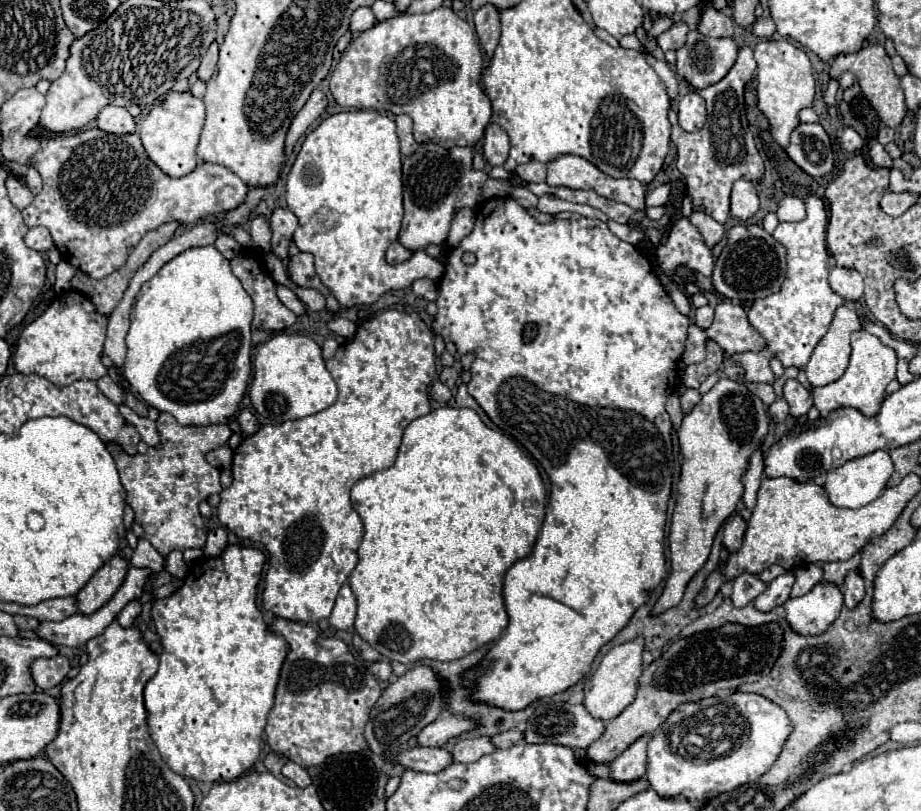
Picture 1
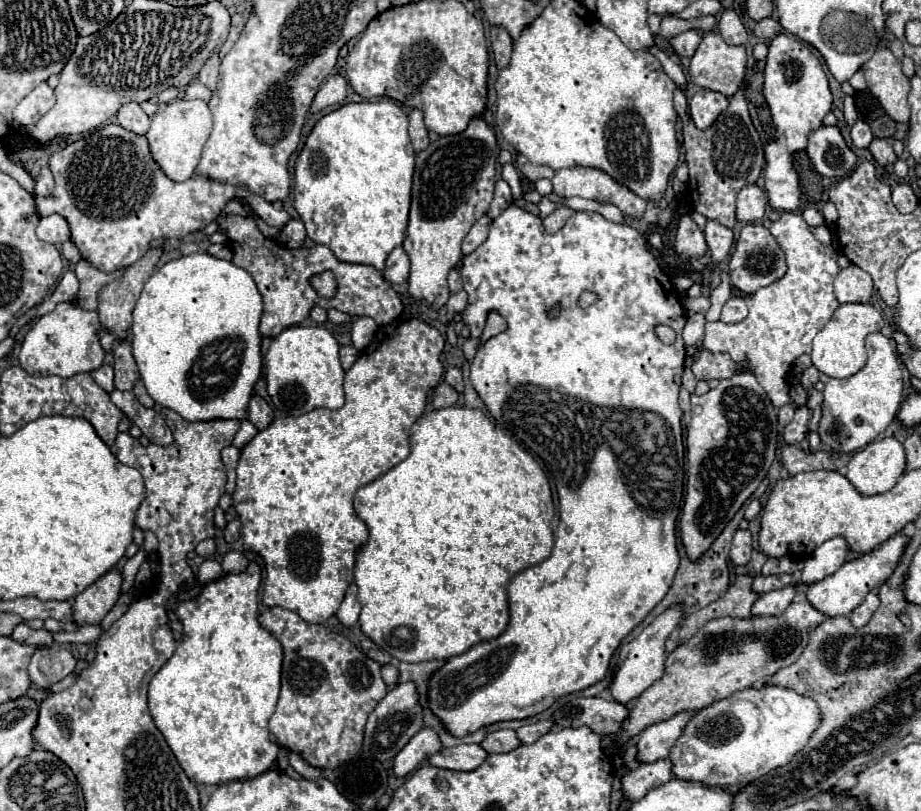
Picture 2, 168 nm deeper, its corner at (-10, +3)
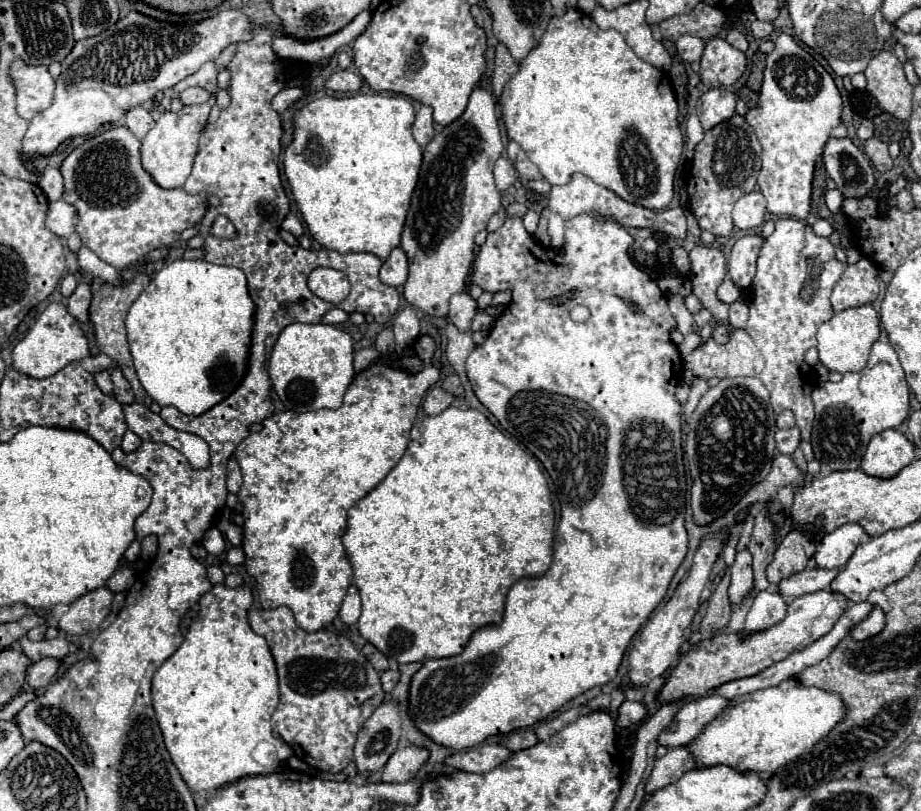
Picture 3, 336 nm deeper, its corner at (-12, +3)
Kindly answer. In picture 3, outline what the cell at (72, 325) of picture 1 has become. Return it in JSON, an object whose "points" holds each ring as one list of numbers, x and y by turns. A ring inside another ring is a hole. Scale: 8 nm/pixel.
{"points":[[49,303,35,321,35,325,29,329,27,337,15,345,13,367,33,379,45,379,61,371,71,361,81,361,89,355,89,339,85,337,85,331,77,323,77,319,73,319,63,303]]}

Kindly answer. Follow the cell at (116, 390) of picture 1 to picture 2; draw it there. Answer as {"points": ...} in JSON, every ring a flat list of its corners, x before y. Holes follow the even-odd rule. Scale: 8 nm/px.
{"points":[[103,363,99,369,91,371,91,377,95,379,95,383,97,383,101,389,105,389,105,391,115,389,115,387,113,387,113,367,111,367,111,365]]}

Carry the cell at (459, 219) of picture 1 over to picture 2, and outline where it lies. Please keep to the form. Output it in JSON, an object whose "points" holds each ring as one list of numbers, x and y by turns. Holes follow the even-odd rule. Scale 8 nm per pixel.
{"points":[[483,215,483,217,471,227,471,231,467,233,467,237,465,237,465,241,463,241,463,255,473,253,473,251,487,239,489,227,491,227,491,219,489,219,489,215]]}

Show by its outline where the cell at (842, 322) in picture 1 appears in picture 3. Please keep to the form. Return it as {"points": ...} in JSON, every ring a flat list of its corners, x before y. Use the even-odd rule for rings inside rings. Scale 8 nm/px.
{"points":[[861,305,861,307,853,307,853,309,841,311,841,313,835,313,817,331,819,361,829,371,837,371,837,373,861,371,867,365,869,349,879,339,879,333,881,333,881,319,871,305]]}

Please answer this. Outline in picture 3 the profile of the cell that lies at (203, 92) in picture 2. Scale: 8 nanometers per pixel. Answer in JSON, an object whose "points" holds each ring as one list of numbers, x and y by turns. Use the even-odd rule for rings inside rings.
{"points":[[189,87,189,89,185,89,181,93,179,99,181,99,183,105,199,105,199,103,207,103,209,97,211,95,205,89,201,89,201,87]]}

